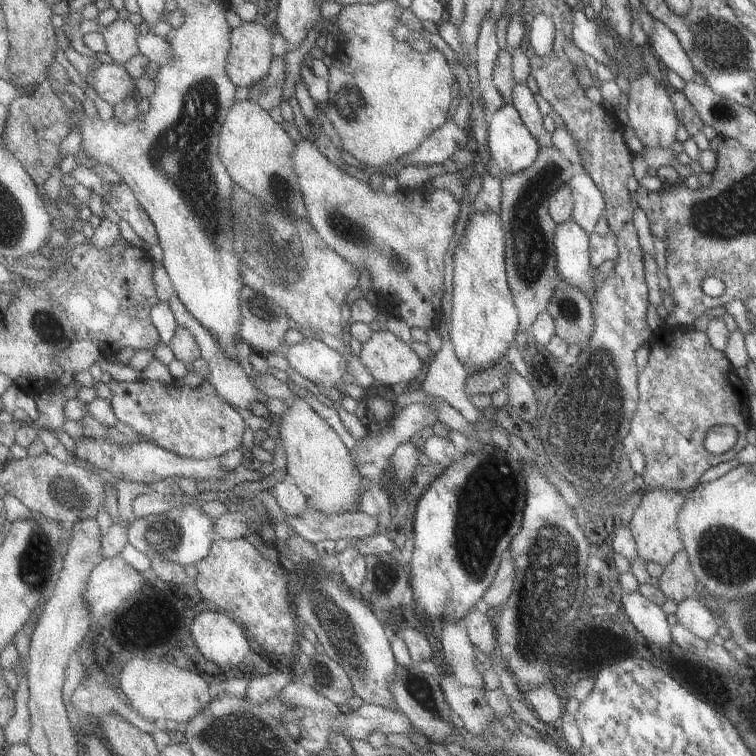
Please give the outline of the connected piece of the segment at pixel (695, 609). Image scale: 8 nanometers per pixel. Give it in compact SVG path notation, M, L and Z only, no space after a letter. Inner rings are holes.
M697 596L678 603L675 615L677 623L682 624L693 636L703 640L712 640L721 625L719 619L709 611L709 608L705 608Z

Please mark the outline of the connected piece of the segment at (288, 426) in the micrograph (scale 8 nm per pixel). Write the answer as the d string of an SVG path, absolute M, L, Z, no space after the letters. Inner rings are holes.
M296 396L287 405L288 409L281 416L279 438L287 453L289 478L306 494L314 509L340 515L344 512L359 511L364 480L354 462L352 450L304 397Z

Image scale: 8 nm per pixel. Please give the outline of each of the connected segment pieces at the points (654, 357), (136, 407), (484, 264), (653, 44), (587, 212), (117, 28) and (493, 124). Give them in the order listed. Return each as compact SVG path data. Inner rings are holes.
M664 323L660 328L651 333L652 337L648 341L650 346L650 355L648 356L646 364L644 364L644 368L638 372L638 406L636 406L636 410L634 410L632 418L630 418L630 429L628 435L634 438L636 449L639 452L642 452L642 456L644 456L645 468L641 475L644 478L646 489L668 490L686 494L699 484L699 479L706 470L725 461L734 459L736 455L748 445L748 442L746 441L746 432L748 432L749 428L752 426L749 416L749 393L744 382L739 378L736 370L732 367L730 360L726 357L726 354L724 354L722 350L715 350L714 346L710 345L710 340L704 332L698 332L694 326L669 326L667 323ZM717 425L734 426L734 429L737 431L737 442L734 444L734 447L730 448L727 452L714 455L710 454L710 452L706 451L706 448L704 448L704 438L706 438L706 432Z
M115 377L110 383L114 398L112 404L116 415L121 422L130 424L138 432L143 440L158 444L167 450L176 452L180 456L189 458L217 458L233 453L234 450L244 446L244 432L248 426L240 412L231 406L218 394L204 394L201 389L194 389L188 386L174 384L168 386L166 383L156 380L139 378L136 382L117 380Z
M473 211L465 234L452 253L456 260L453 285L453 329L456 354L473 372L487 370L500 360L516 336L518 316L504 270L504 222L497 211Z
M655 20L653 31L648 35L647 46L661 66L676 72L686 83L693 80L697 70L684 52L678 37L662 21Z
M576 171L566 184L570 187L573 198L571 219L589 235L594 233L594 226L604 215L605 200L588 173Z
M118 19L114 24L105 27L101 32L107 44L107 51L114 62L125 65L141 53L141 33L132 20Z
M512 105L499 108L487 123L489 154L503 175L520 173L533 164L540 146Z

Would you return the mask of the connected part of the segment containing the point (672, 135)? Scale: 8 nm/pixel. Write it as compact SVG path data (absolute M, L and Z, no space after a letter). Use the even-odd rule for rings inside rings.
M648 72L641 74L637 79L629 81L630 91L628 95L628 113L629 121L627 124L634 134L643 142L643 145L650 148L670 149L676 141L676 130L681 125L676 117L676 111L670 96L666 93L658 79L655 79Z

